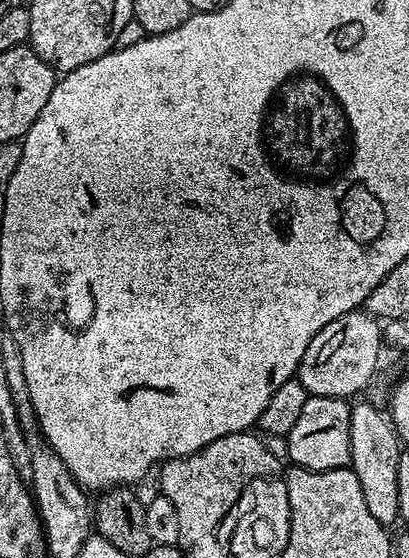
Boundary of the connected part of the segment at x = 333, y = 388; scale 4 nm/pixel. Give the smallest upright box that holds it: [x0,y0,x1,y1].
[298,308,382,399]

